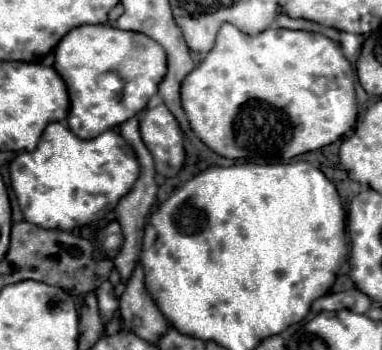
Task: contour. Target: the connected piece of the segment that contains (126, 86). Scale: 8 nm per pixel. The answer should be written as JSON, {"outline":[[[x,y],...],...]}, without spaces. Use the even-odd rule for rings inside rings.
{"outline":[[[81,25],[59,41],[55,71],[63,77],[71,99],[69,129],[81,139],[91,139],[147,107],[167,73],[167,57],[163,47],[147,35],[109,25]]]}

